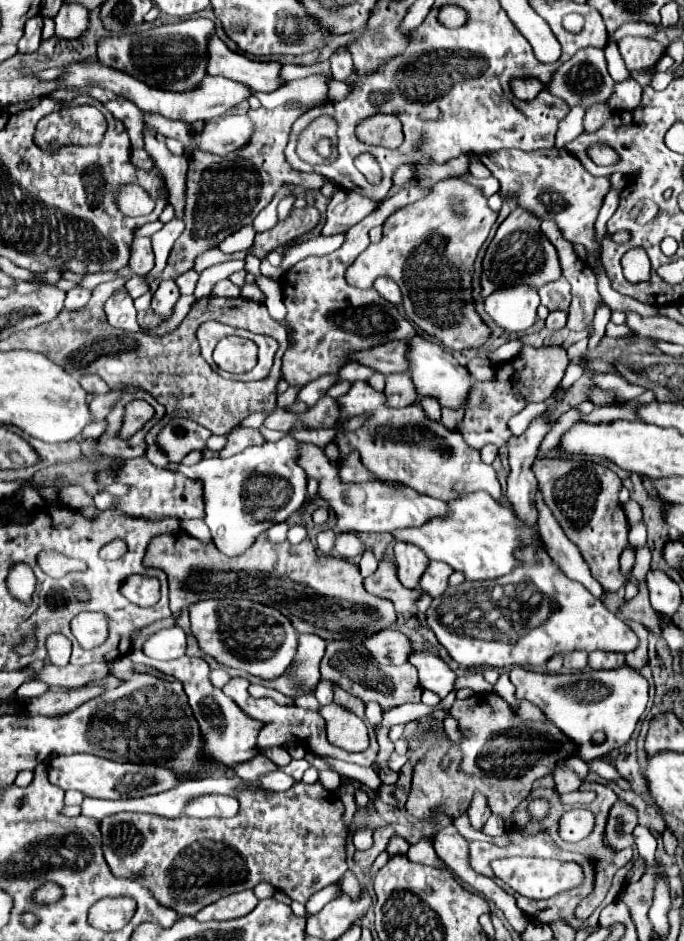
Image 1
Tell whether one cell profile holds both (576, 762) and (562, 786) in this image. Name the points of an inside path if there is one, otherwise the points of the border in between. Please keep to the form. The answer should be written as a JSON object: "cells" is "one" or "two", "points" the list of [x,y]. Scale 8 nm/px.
{"cells":"two","points":[[564,763],[564,767],[567,767],[568,771],[574,772],[579,777],[579,780],[582,782]]}

